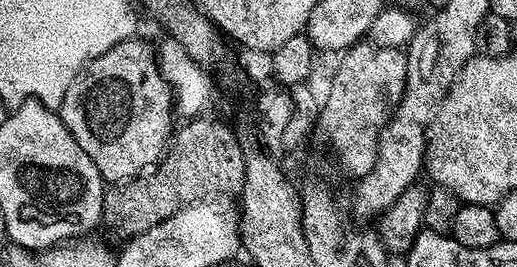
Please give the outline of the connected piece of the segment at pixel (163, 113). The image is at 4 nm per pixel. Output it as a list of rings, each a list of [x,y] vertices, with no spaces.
[[[130,39],[111,47],[99,59],[87,63],[78,73],[77,78],[67,87],[67,95],[63,95],[63,103],[59,110],[61,122],[75,135],[75,143],[91,155],[91,163],[101,173],[106,182],[127,181],[138,176],[161,160],[174,132],[175,102],[173,90],[161,73],[157,63],[154,46],[145,41]]]

